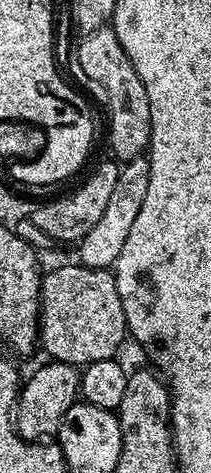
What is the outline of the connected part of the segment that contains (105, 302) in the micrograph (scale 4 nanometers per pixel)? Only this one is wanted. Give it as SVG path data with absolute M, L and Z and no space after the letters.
M73 262L73 264L64 264L61 268L56 268L53 272L45 271L40 282L40 334L38 344L41 349L45 348L49 352L53 361L61 364L74 364L83 366L85 364L93 364L94 362L102 362L103 360L111 360L117 355L116 351L124 344L124 336L129 335L128 323L126 322L126 314L122 310L122 298L118 294L118 286L116 285L115 275L107 268L87 268L85 264Z

